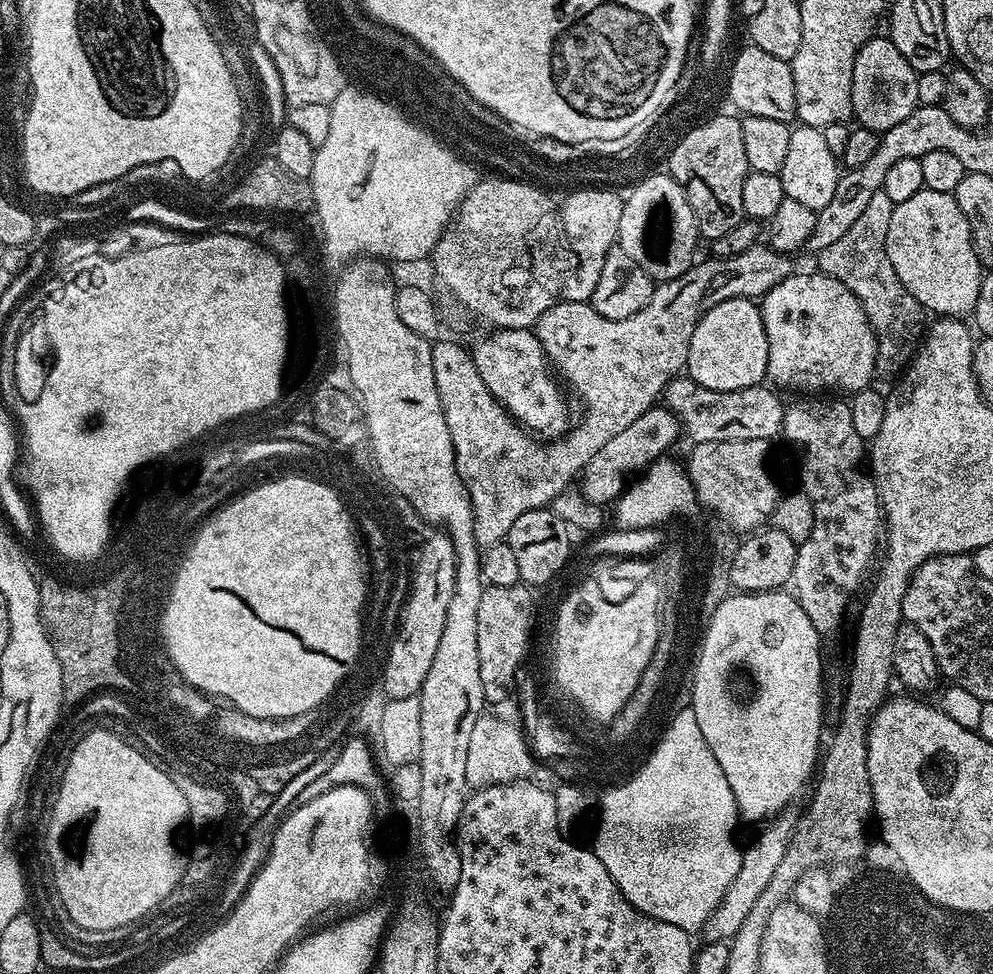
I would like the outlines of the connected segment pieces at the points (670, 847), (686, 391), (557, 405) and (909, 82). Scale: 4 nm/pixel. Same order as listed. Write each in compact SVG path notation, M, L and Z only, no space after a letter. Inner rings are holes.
M689 706L682 710L680 719L673 724L667 739L660 745L660 751L652 757L651 764L644 768L644 772L636 777L632 784L621 788L620 791L612 792L606 798L602 832L600 832L599 838L593 840L592 848L598 859L606 866L606 870L612 872L617 890L625 898L639 905L642 914L646 914L650 918L658 918L662 922L670 922L670 926L678 926L686 933L696 934L703 929L706 918L710 918L710 914L714 914L718 902L722 902L726 890L730 890L730 882L734 882L734 878L738 874L738 866L742 866L744 854L741 845L736 845L736 840L732 837L732 831L736 828L736 820L738 821L736 799L730 790L730 782L726 782L726 774L722 774L722 766L718 766L718 758L714 758L714 750L710 750L710 746L706 746L706 738L702 738L702 730L698 730L698 718L694 718L694 710Z
M673 378L667 388L662 393L663 403L669 412L676 415L685 437L689 436L692 442L696 444L705 444L706 442L742 442L743 440L767 440L775 441L775 436L781 435L784 426L785 405L776 401L771 387L764 384L755 384L742 390L722 390L715 392L691 378Z
M501 328L491 333L489 340L484 340L475 349L471 349L470 355L478 374L482 374L482 382L490 394L505 410L509 416L527 430L533 437L543 438L551 442L561 435L569 427L568 404L560 393L561 385L554 375L548 362L548 355L542 350L535 331L527 328Z
M872 37L858 50L854 58L854 74L852 75L852 115L855 123L861 128L869 128L871 132L882 134L890 130L890 126L898 126L902 118L910 118L910 114L920 104L918 98L918 74L902 58L898 46L892 39Z

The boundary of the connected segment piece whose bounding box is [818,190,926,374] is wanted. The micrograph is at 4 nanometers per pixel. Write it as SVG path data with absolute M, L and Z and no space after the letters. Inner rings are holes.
M882 190L870 194L866 210L862 210L854 226L850 226L838 242L818 253L819 271L830 278L838 278L838 282L842 282L842 286L858 298L866 318L872 323L872 331L876 334L876 370L880 374L899 373L916 355L926 332L926 309L914 298L914 294L910 294L910 290L906 290L906 286L902 286L886 254L886 230L890 230L893 207L890 197Z

